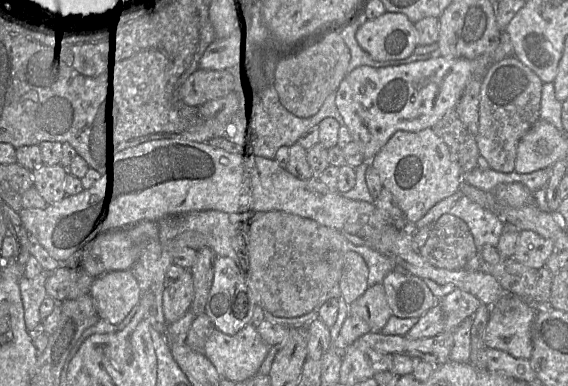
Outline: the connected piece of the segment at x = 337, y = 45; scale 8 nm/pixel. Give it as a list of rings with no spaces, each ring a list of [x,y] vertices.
[[[332,33],[297,57],[278,62],[274,85],[281,102],[298,117],[314,116],[346,77],[350,59],[350,50],[341,34]]]

